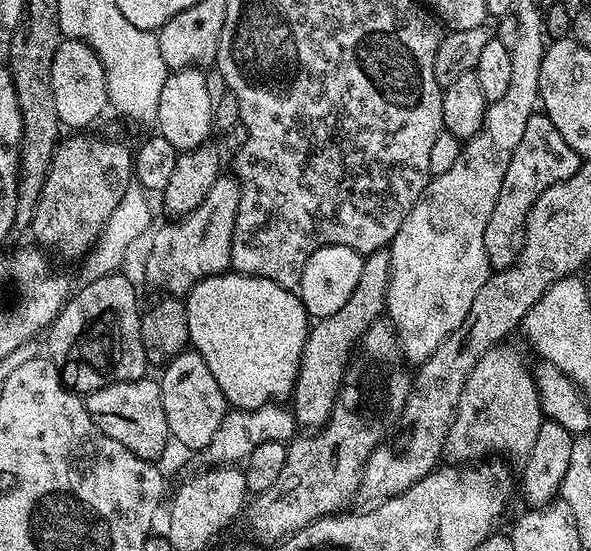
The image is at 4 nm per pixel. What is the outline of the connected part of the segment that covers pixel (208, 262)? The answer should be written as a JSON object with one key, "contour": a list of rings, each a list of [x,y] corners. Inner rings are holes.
{"contour":[[[219,177],[199,208],[195,208],[184,218],[169,220],[166,226],[156,227],[157,235],[155,230],[149,255],[145,258],[145,278],[155,289],[161,290],[157,292],[184,296],[197,282],[210,278],[212,274],[226,273],[230,269],[231,244],[240,195],[241,183],[236,177]]]}

